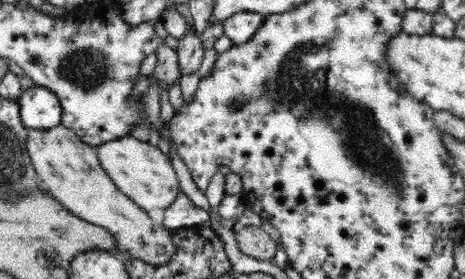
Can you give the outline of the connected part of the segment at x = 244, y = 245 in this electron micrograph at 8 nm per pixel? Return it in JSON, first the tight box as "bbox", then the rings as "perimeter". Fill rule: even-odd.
{"bbox":[235,226,277,261],"perimeter":[[[244,226],[241,230],[235,229],[235,238],[237,247],[246,256],[263,261],[272,261],[277,244],[270,239],[270,236],[262,228]]]}

